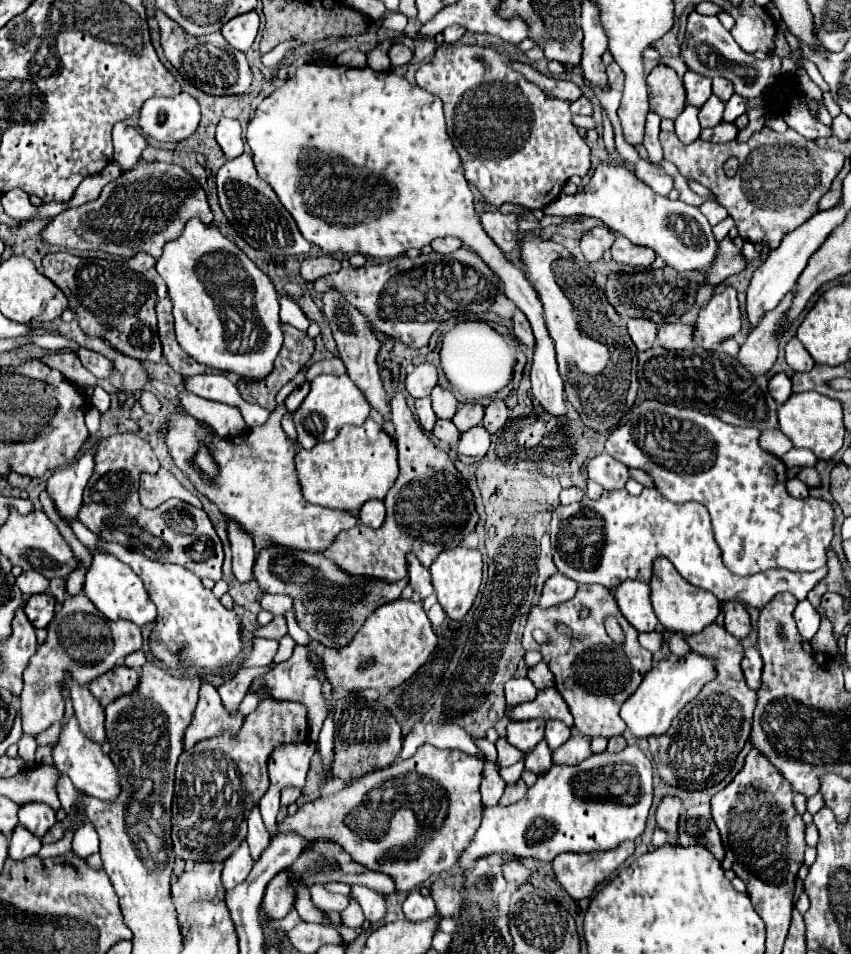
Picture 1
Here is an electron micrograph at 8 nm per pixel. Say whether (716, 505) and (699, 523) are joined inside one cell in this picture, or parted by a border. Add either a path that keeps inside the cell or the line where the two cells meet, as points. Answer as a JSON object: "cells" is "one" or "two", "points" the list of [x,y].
{"cells":"two","points":[[657,489],[669,501],[697,502],[702,503],[707,508],[714,529],[715,541],[717,541],[721,548],[725,565],[730,569]]}

